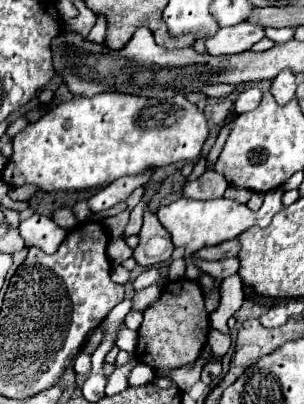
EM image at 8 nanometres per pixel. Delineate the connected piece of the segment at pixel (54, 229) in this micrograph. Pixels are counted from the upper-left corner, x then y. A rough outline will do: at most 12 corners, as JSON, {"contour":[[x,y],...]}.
{"contour":[[32,215],[18,229],[28,247],[54,253],[68,233]]}

